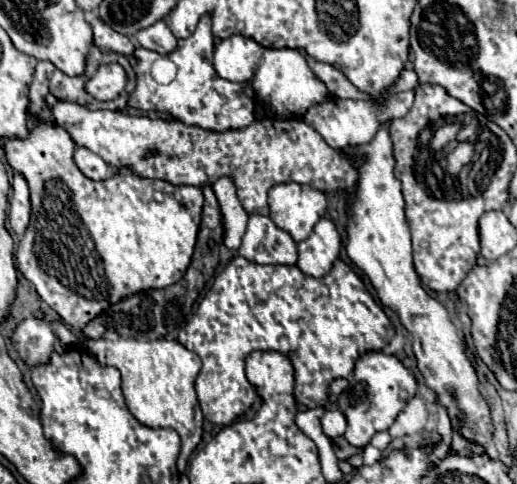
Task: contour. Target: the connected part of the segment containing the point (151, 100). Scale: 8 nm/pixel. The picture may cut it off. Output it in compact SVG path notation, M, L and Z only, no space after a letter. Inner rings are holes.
M203 16L197 24L197 30L185 38L185 40L179 40L177 44L177 50L169 54L169 60L177 66L177 78L175 82L171 82L169 86L163 86L163 84L157 84L151 76L151 64L159 58L157 52L151 52L147 48L137 46L135 52L129 57L133 72L137 76L137 86L133 90L128 100L128 106L131 108L137 108L137 110L143 110L143 112L159 112L159 114L169 114L177 120L183 120L185 124L197 124L201 128L213 128L217 132L223 132L225 128L245 128L251 124L251 110L255 110L255 96L253 96L253 86L249 82L229 82L229 80L223 80L221 76L217 76L213 67L213 54L214 54L214 36L211 34L211 18L209 16Z

